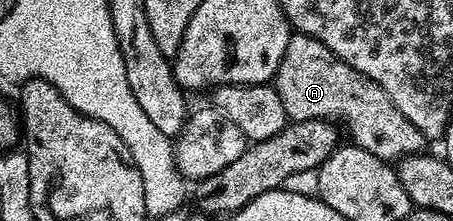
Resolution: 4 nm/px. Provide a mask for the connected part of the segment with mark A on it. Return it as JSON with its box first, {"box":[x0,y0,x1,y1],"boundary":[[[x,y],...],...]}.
{"box":[275,34,427,162],"boundary":[[[300,34],[290,35],[289,45],[283,54],[283,62],[279,62],[279,70],[275,77],[275,87],[279,98],[283,102],[283,110],[288,114],[290,121],[294,120],[328,120],[336,122],[349,131],[349,136],[356,147],[367,150],[375,154],[375,158],[386,162],[396,162],[402,156],[415,156],[426,147],[427,141],[424,134],[419,131],[414,124],[391,102],[387,90],[379,86],[369,76],[361,72],[356,72],[347,62],[343,62],[323,42],[319,42],[313,36],[303,36]]]}

